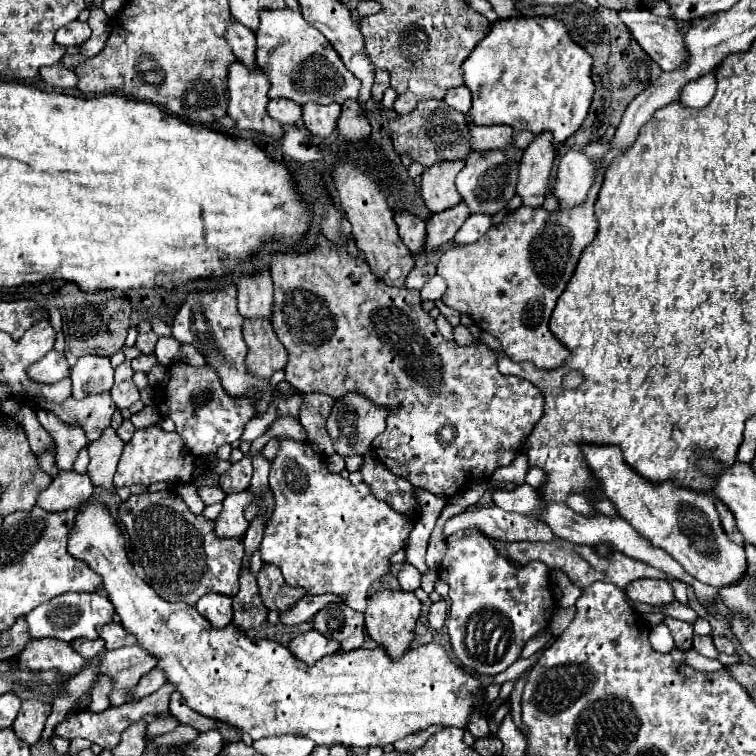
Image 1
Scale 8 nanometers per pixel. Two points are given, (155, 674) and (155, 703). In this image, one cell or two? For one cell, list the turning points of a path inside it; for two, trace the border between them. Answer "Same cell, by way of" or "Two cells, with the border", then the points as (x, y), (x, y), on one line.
Two cells, with the border (131, 699), (133, 701), (136, 701), (140, 698), (148, 697), (150, 694), (156, 693), (156, 690), (159, 690), (167, 681)

